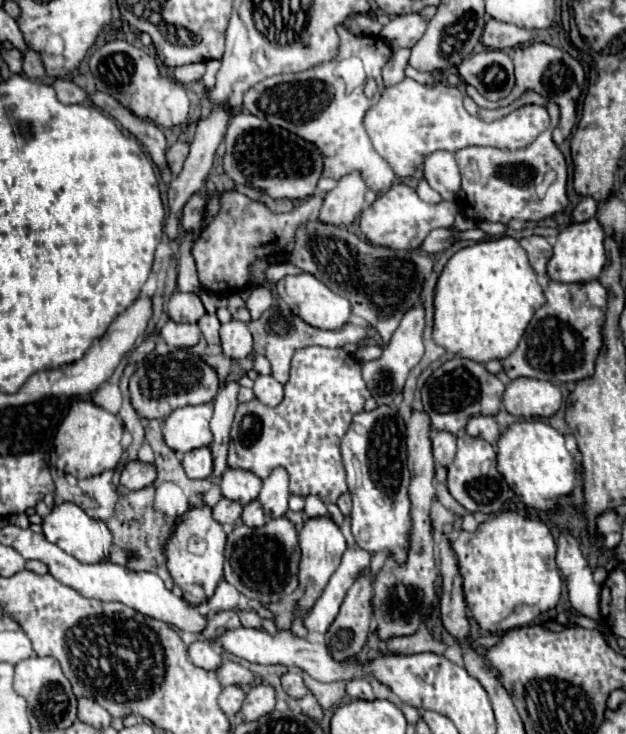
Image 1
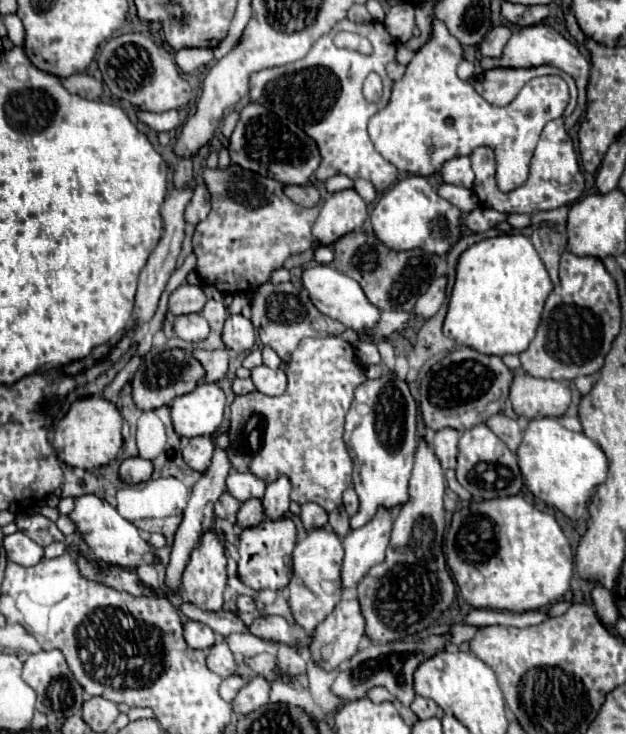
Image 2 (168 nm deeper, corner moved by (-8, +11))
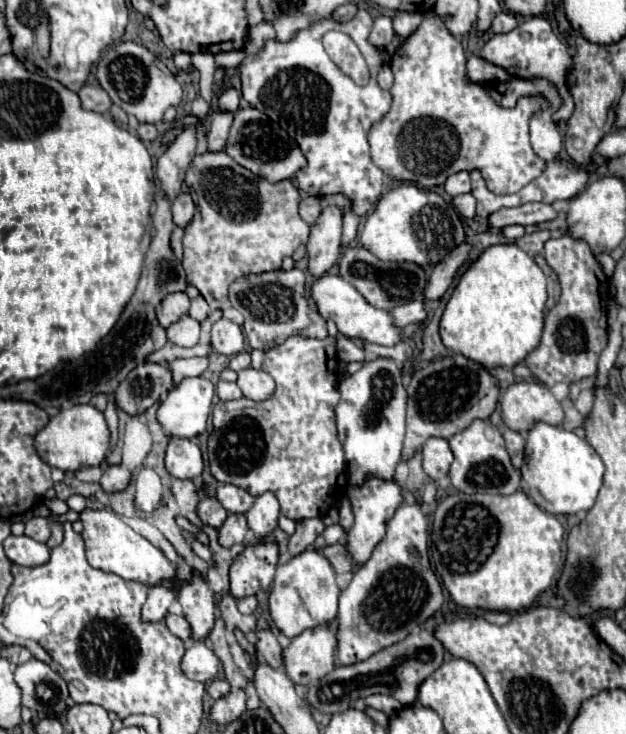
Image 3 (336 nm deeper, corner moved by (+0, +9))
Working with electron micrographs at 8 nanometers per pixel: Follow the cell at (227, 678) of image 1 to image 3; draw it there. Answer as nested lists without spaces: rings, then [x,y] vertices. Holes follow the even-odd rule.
[[[198,641],[198,643],[188,645],[184,659],[180,661],[180,671],[184,671],[184,675],[188,675],[188,679],[206,683],[216,677],[218,663],[220,661],[214,655],[214,651],[210,651],[202,641]]]

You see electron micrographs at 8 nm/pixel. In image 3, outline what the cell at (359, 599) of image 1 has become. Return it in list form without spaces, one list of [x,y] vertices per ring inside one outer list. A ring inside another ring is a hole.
[[[336,629],[304,631],[284,647],[284,669],[294,685],[310,685],[334,669]]]

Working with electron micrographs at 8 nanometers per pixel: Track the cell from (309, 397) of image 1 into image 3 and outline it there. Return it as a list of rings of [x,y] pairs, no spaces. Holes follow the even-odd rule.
[[[302,335],[288,337],[284,343],[272,347],[264,357],[264,371],[276,381],[276,391],[270,399],[256,403],[250,399],[218,401],[212,409],[214,431],[208,437],[208,461],[216,481],[244,487],[252,497],[272,491],[280,503],[280,513],[288,519],[302,521],[308,517],[320,517],[324,503],[336,503],[348,485],[344,449],[336,431],[336,405],[338,393],[338,357],[336,339],[310,339]]]

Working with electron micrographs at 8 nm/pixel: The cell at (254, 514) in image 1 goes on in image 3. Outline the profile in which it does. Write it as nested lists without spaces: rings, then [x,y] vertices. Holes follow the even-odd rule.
[[[234,513],[234,515],[228,515],[224,525],[218,529],[218,541],[222,547],[232,547],[236,543],[242,543],[246,533],[248,533],[246,517]]]

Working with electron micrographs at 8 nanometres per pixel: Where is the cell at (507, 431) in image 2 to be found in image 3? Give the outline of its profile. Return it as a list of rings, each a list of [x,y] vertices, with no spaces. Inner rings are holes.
[[[506,429],[504,433],[504,441],[506,441],[506,447],[508,447],[508,453],[510,453],[510,459],[512,459],[512,465],[516,469],[520,469],[522,461],[524,461],[524,447],[526,447],[526,437],[518,431],[512,431],[512,429]]]

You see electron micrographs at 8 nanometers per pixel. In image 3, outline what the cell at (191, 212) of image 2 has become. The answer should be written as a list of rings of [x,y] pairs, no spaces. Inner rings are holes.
[[[188,191],[180,193],[180,195],[172,201],[172,215],[174,215],[174,223],[176,223],[178,227],[186,227],[186,225],[192,221],[194,211],[196,211],[196,205],[194,205],[194,201],[192,201],[192,197],[190,197]]]

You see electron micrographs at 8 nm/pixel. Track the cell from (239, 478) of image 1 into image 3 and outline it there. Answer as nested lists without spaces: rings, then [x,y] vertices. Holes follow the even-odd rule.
[[[216,483],[216,499],[228,513],[246,513],[254,503],[254,497],[248,491],[222,483]]]

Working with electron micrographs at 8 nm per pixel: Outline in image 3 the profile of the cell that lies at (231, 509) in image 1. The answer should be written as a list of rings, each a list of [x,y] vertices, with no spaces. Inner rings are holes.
[[[204,497],[204,499],[200,499],[196,511],[198,511],[200,521],[202,521],[204,525],[214,527],[214,529],[218,529],[218,527],[224,523],[224,519],[228,517],[226,509],[218,503],[216,497]]]

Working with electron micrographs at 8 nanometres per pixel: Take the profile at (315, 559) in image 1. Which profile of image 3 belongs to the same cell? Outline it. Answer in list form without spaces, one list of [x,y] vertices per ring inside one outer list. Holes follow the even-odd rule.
[[[306,549],[298,557],[290,559],[286,565],[280,565],[276,569],[272,591],[268,597],[270,617],[288,639],[312,627],[332,627],[338,611],[338,595],[340,589],[336,585],[336,573],[328,559],[320,551]]]

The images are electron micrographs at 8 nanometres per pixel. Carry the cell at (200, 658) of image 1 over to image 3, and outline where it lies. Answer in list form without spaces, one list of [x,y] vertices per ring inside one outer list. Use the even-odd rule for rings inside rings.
[[[168,613],[166,615],[166,625],[170,629],[170,633],[174,633],[176,637],[180,639],[190,639],[190,625],[188,621],[182,617],[182,615],[174,615],[174,613]]]

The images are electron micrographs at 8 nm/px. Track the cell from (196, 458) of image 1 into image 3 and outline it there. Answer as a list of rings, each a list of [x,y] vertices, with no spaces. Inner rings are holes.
[[[172,437],[166,449],[166,469],[176,479],[198,479],[202,475],[202,451],[192,439]]]

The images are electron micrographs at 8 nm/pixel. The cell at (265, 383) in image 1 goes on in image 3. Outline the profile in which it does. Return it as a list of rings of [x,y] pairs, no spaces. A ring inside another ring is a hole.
[[[244,369],[238,373],[238,387],[242,389],[246,399],[252,401],[264,401],[272,395],[276,383],[266,371],[256,371],[256,369]]]

